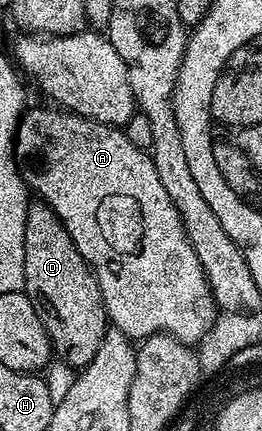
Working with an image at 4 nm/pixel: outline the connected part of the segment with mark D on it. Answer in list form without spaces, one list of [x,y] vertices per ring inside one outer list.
[[[40,200],[30,201],[25,221],[25,289],[23,292],[31,300],[43,328],[49,334],[52,353],[60,361],[74,368],[86,366],[95,356],[107,329],[103,296],[97,277],[93,275],[93,268],[83,260],[75,240],[71,240],[67,228],[63,228],[57,213],[46,202]]]

